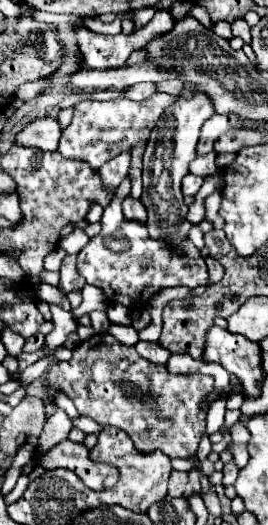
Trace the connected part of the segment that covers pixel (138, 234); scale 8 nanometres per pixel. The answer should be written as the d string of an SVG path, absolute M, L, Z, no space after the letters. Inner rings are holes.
M124 178L116 188L114 202L104 210L102 230L77 255L77 270L84 276L86 284L92 284L104 292L108 302L122 304L130 310L136 310L140 304L148 302L162 288L170 286L208 286L208 268L200 250L192 242L184 242L180 248L174 248L166 242L152 240L148 236L146 224L130 222L120 210L122 198L130 194L130 178Z

